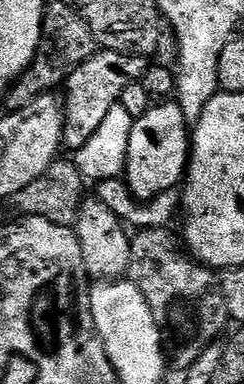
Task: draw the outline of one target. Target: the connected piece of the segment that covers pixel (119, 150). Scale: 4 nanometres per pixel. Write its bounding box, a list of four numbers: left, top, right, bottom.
[75,105,184,230]

